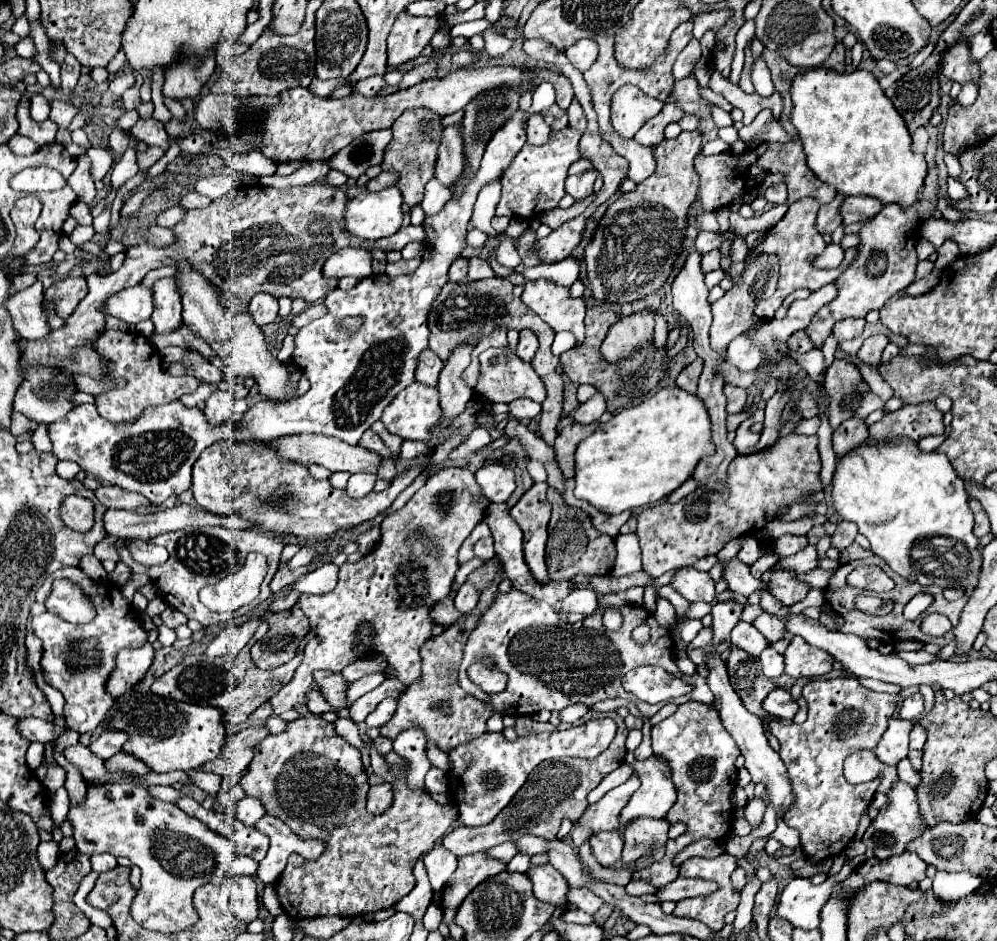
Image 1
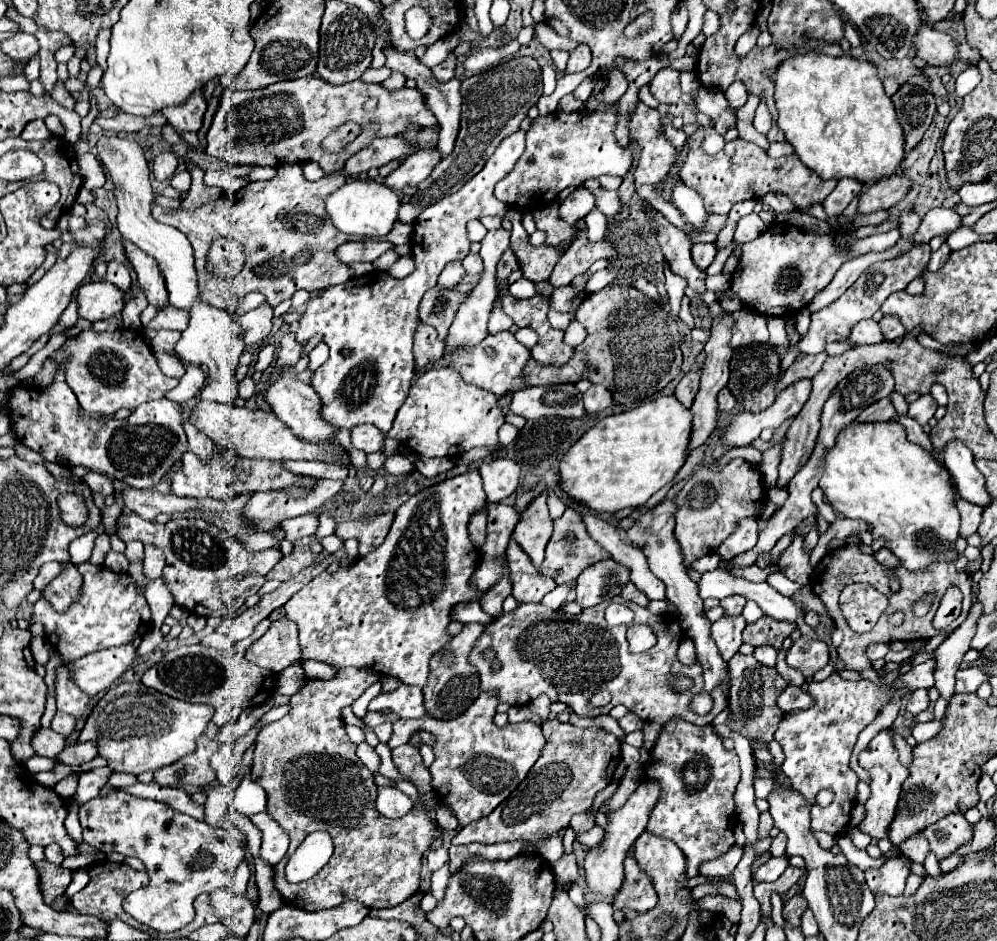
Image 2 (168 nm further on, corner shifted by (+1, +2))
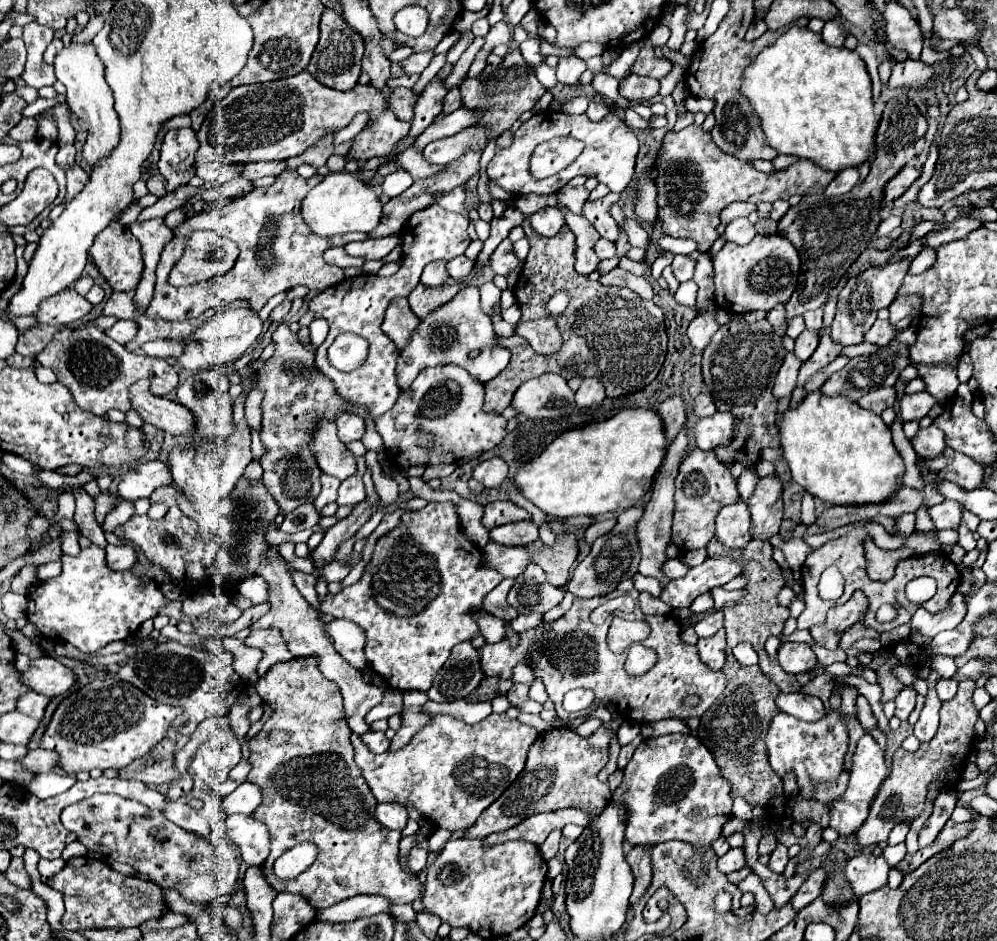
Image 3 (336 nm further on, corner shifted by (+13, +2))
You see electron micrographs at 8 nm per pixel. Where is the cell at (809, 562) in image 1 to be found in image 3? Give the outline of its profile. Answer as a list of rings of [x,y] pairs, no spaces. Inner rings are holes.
[[[810,492],[804,494],[804,502],[802,502],[802,524],[810,526],[816,522],[816,510],[814,510],[814,496]]]

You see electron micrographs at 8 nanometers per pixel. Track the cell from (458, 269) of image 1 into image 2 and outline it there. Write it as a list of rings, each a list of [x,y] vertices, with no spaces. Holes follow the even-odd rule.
[[[450,262],[450,264],[442,270],[442,274],[440,274],[440,278],[438,278],[438,284],[444,286],[444,288],[452,288],[452,286],[460,284],[460,280],[462,280],[464,276],[466,276],[466,274],[464,274],[462,264],[460,264],[460,262]]]

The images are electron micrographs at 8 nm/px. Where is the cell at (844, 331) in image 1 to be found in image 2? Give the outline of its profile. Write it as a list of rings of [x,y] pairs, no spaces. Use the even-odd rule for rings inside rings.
[[[864,320],[864,322],[858,322],[856,326],[852,326],[848,338],[852,344],[878,344],[878,342],[882,342],[880,326],[874,320]]]

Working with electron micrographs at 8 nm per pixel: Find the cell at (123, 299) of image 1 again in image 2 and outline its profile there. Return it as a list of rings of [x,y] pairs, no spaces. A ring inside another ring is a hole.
[[[102,280],[94,284],[84,284],[78,290],[78,314],[88,320],[104,320],[120,314],[126,306],[124,290]]]

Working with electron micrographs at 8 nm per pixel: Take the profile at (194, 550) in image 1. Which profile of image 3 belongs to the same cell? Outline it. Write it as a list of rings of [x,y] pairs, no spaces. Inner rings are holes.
[[[176,506],[168,508],[166,516],[160,520],[152,520],[148,516],[134,514],[126,524],[116,526],[114,534],[126,536],[128,540],[136,542],[152,562],[166,566],[170,570],[172,578],[182,588],[194,588],[198,578],[202,578],[206,574],[206,568],[216,558],[216,552],[206,552],[206,542],[198,542],[194,538],[196,536],[196,522],[192,518],[188,518],[186,514],[182,514],[180,508],[176,508]]]

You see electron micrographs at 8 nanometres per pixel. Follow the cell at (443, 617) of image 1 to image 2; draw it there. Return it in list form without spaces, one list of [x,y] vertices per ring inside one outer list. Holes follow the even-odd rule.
[[[472,600],[472,602],[464,602],[460,606],[454,606],[452,608],[452,620],[458,620],[462,624],[466,622],[482,622],[482,624],[490,624],[494,618],[490,618],[488,614],[482,612],[478,600]]]

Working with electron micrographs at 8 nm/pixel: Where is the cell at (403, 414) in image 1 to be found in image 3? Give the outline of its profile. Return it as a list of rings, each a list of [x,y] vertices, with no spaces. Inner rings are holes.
[[[460,366],[426,368],[412,382],[410,390],[402,392],[398,402],[380,418],[376,418],[376,432],[384,440],[394,464],[406,472],[418,464],[452,464],[464,456],[486,452],[500,444],[506,432],[506,418],[498,412],[484,410],[484,384],[476,382]],[[430,430],[436,434],[436,448],[424,450],[416,444],[416,432]]]

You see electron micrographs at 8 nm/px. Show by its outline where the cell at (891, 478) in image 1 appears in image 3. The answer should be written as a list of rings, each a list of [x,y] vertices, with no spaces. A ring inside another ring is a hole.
[[[810,392],[798,406],[790,406],[780,420],[780,448],[794,482],[826,504],[874,504],[898,492],[904,462],[892,444],[890,428],[878,414],[860,408],[844,396]]]

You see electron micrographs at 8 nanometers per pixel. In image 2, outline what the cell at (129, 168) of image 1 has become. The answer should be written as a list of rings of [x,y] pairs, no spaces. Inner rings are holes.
[[[104,28],[98,32],[98,38],[96,38],[96,60],[103,69],[103,72],[107,69],[107,58],[110,50],[110,30]]]

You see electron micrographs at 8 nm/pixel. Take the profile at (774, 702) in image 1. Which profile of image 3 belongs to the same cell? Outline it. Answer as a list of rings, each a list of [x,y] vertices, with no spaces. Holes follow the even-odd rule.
[[[802,692],[780,694],[776,700],[776,706],[782,712],[796,716],[800,720],[806,720],[806,722],[816,722],[826,714],[824,704],[818,696],[810,696],[810,694],[802,694]]]

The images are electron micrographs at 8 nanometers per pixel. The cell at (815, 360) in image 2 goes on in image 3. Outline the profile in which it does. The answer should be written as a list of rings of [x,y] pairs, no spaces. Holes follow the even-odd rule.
[[[804,330],[798,340],[796,340],[796,346],[794,346],[794,354],[804,362],[812,356],[812,352],[816,350],[818,346],[818,340],[820,340],[820,334],[818,330]]]

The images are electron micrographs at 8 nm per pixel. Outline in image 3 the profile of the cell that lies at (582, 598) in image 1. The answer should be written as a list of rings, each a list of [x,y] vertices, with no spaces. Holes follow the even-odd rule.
[[[632,508],[632,510],[624,510],[618,520],[616,526],[600,536],[594,544],[590,554],[576,566],[572,580],[568,584],[568,590],[578,596],[578,598],[592,598],[592,596],[604,596],[612,590],[616,590],[618,582],[632,578],[638,572],[638,564],[640,564],[640,548],[636,546],[636,522],[640,520],[640,514],[644,510],[642,508]]]

